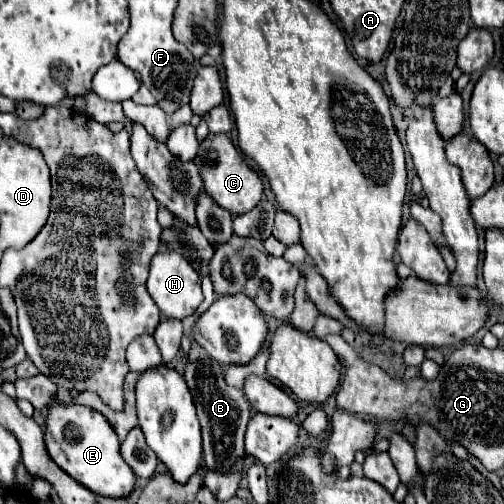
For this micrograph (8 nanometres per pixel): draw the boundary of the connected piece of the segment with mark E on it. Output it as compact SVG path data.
M54 403L46 411L46 449L52 461L62 467L72 479L102 497L128 497L134 489L136 475L120 457L120 441L112 425L102 413L84 405Z

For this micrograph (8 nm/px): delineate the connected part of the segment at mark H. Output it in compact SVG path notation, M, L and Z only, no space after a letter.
M160 251L150 263L150 277L148 277L148 293L154 303L160 307L162 315L168 319L184 319L190 317L198 305L202 303L204 295L200 289L200 275L194 267L176 251Z

